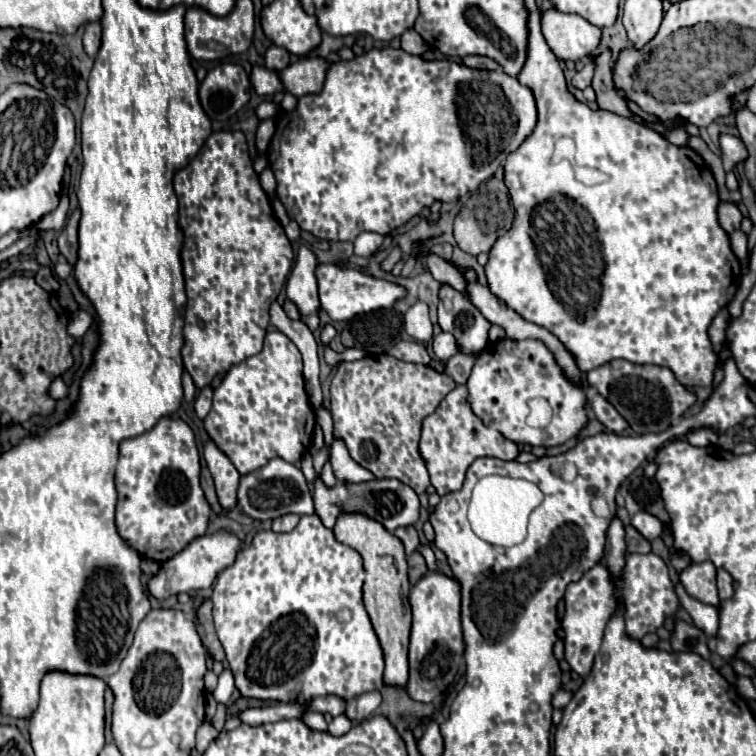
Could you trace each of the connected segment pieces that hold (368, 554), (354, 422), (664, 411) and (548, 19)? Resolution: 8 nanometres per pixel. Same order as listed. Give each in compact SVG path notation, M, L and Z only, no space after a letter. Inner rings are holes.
M343 514L343 518L339 518L339 522L335 524L333 532L341 544L351 546L363 558L367 572L363 586L363 600L385 654L383 682L387 686L405 690L409 680L407 646L409 646L409 630L411 630L411 608L407 600L409 580L407 580L407 560L405 560L403 544L399 542L397 536L383 530L379 522L371 522L369 518L359 518L359 514Z
M373 354L355 362L339 364L331 380L331 416L333 416L333 438L343 440L351 458L373 472L377 478L397 478L403 484L411 486L417 494L425 492L429 486L429 474L419 458L419 426L421 420L431 414L449 390L455 388L455 382L445 374L413 362L397 360L389 354Z
M611 360L587 372L587 384L611 402L637 434L667 430L695 402L695 396L675 380L669 368L663 366L641 366L627 360Z
M555 8L541 14L541 32L559 60L579 62L599 44L601 30L579 14L565 14Z

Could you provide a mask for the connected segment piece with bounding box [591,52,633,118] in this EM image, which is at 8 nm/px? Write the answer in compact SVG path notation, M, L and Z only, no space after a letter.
M603 52L597 56L597 68L595 68L593 84L591 84L595 94L597 94L597 104L601 110L607 110L607 112L613 112L613 114L619 114L625 118L633 118L633 112L629 110L623 94L619 94L613 88L611 66L613 66L613 62L611 62L609 52Z

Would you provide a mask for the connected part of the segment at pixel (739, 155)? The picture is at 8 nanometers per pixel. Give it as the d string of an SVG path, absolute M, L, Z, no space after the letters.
M721 136L721 152L723 152L722 163L726 172L732 171L733 166L747 158L747 150L743 142L735 136Z

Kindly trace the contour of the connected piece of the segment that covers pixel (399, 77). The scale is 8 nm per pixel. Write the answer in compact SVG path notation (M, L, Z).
M391 46L371 48L369 52L355 56L353 60L333 62L327 68L321 92L301 96L295 110L285 114L285 110L279 108L275 116L275 134L267 150L267 160L277 180L277 196L285 206L289 218L295 220L303 230L311 232L321 240L347 242L347 240L355 240L361 232L377 232L385 236L391 230L407 224L413 216L417 216L425 206L431 206L435 200L453 202L469 192L475 192L487 178L495 174L495 170L505 160L505 156L519 148L519 144L535 128L535 122L537 122L537 110L535 110L535 100L531 90L519 84L517 78L511 78L501 70L475 70L453 60L423 60L421 56L413 56L401 48L391 48Z

